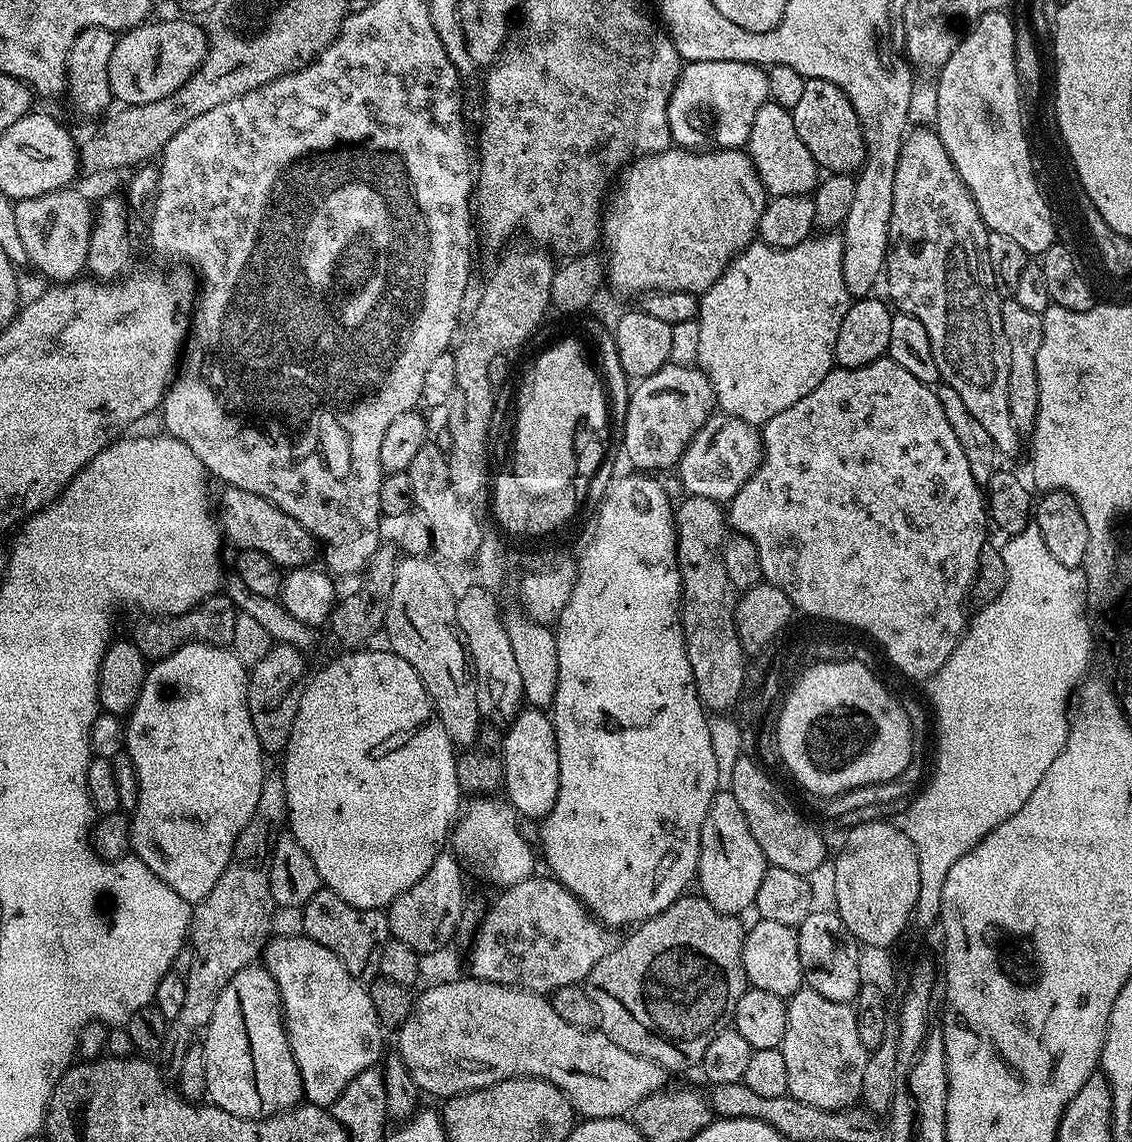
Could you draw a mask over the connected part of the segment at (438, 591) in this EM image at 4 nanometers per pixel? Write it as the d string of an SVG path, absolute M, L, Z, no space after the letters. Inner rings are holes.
M408 554L397 563L394 590L390 590L382 632L383 635L388 635L387 647L402 658L406 658L406 662L414 666L418 678L422 678L422 686L426 686L438 718L442 726L446 726L448 737L452 739L453 745L466 749L476 741L482 727L482 717L476 697L476 674L472 667L468 646L464 642L464 635L458 626L457 593L452 592L447 578L440 573L441 565L431 564L428 558L424 554Z

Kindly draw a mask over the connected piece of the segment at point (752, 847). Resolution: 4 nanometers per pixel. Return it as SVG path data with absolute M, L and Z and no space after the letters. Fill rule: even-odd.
M717 791L716 797L710 802L710 810L706 810L706 822L702 822L696 867L699 895L710 902L714 910L731 916L744 914L747 908L749 911L755 905L758 886L762 886L764 871L769 866L762 854L762 846L758 846L754 834L750 834L750 826L746 826L746 814L742 814L738 798L734 798L732 791Z

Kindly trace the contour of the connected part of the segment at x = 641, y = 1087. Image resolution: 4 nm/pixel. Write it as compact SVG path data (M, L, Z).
M459 978L454 981L446 982L445 985L424 988L420 993L422 993L421 996L417 995L415 997L406 1022L395 1033L395 1051L402 1058L406 1070L410 1070L410 1078L414 1078L414 1082L420 1088L421 1093L428 1095L429 1092L432 1096L447 1098L449 1096L460 1096L464 1092L473 1092L479 1088L489 1088L503 1080L518 1080L521 1078L545 1080L554 1086L558 1086L558 1090L562 1090L562 1094L566 1094L566 1098L572 1103L573 1109L575 1109L581 1117L589 1120L597 1120L598 1118L627 1117L632 1109L638 1106L638 1102L642 1102L642 1098L654 1094L669 1083L669 1073L662 1065L656 1064L653 1060L648 1060L644 1056L630 1054L630 1050L622 1050L622 1046L618 1046L618 1042L611 1040L605 1032L570 1026L570 1022L565 1022L565 1020L555 1012L551 999L545 998L539 992L529 992L526 988L507 988L505 984L495 984L494 982L486 982L485 980Z

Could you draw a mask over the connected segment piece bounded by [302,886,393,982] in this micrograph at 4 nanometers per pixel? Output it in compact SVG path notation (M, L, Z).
M323 886L314 894L314 898L310 898L310 902L304 904L302 911L303 935L326 946L326 950L330 950L330 954L334 954L334 958L338 958L338 962L342 962L342 966L346 966L356 980L371 982L380 976L382 950L386 950L389 940L393 939L387 911L350 906L350 902L338 898L338 894Z

